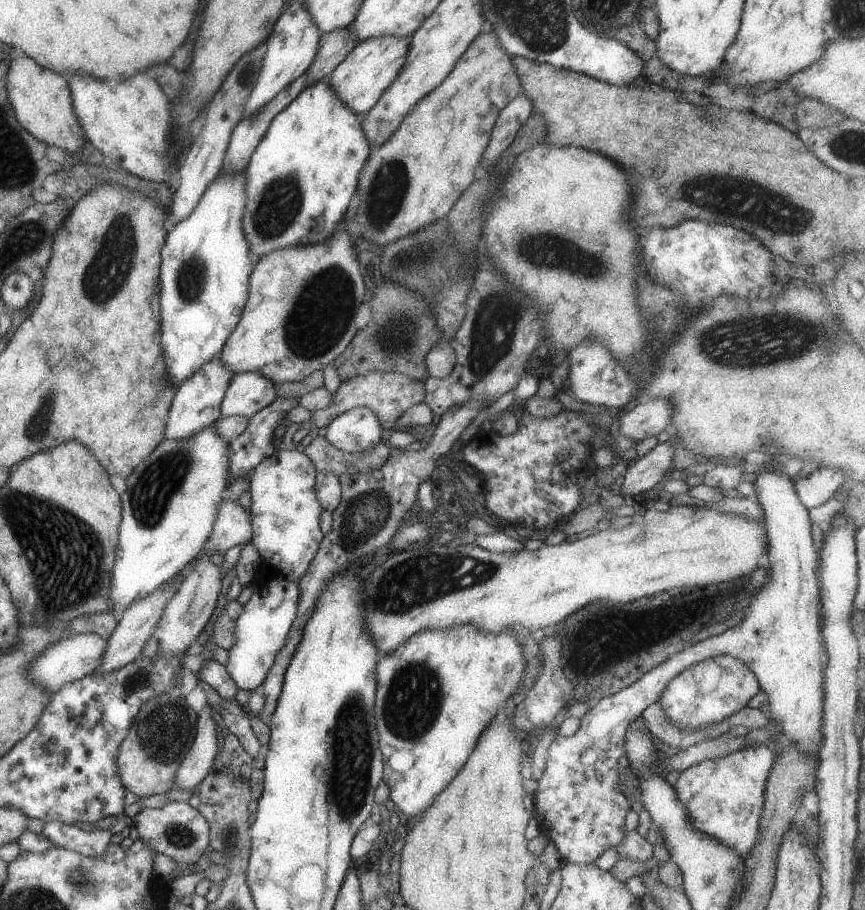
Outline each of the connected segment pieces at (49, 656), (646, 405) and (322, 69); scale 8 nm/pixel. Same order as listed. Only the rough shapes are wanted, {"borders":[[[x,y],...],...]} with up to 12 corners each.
{"borders":[[[70,635],[48,646],[26,678],[56,693],[94,673],[108,639]],[[664,398],[633,403],[619,416],[620,434],[636,443],[670,428]],[[350,26],[322,34],[308,85],[327,79],[358,42]]]}

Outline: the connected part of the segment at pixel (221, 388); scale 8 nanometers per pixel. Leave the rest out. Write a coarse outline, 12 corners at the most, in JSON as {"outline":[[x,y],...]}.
{"outline":[[220,353],[178,386],[164,439],[190,438],[221,417],[234,372]]}

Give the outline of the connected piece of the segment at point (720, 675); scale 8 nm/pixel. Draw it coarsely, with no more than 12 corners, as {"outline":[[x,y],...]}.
{"outline":[[718,655],[669,680],[657,707],[676,728],[718,724],[760,689]]}

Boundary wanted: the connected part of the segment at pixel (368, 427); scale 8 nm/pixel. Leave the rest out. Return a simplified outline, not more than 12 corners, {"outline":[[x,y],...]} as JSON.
{"outline":[[360,406],[327,426],[328,442],[348,453],[374,447],[387,432]]}

